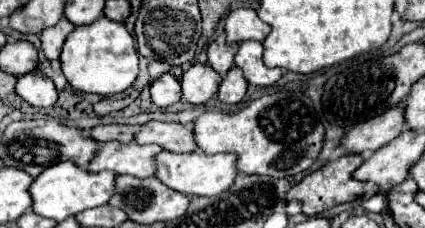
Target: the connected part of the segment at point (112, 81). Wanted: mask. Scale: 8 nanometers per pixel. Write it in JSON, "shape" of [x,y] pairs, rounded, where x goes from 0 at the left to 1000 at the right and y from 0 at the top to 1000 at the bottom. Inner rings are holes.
{"shape":[[[249,70],[207,114],[184,114],[151,184],[141,272],[155,351],[179,395],[231,421],[268,421],[292,404],[325,333],[325,228],[315,211],[315,167],[292,105],[264,96]]]}

